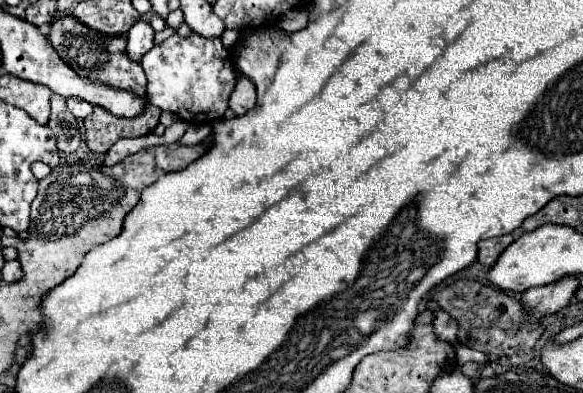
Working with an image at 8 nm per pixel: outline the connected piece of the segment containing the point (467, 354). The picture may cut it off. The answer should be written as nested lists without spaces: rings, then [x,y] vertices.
[[[457,345],[455,351],[457,351],[457,363],[459,363],[459,365],[461,365],[461,363],[467,363],[467,361],[477,361],[477,363],[483,363],[483,365],[489,363],[489,359],[487,359],[485,355],[481,355],[479,351],[469,349],[469,347],[465,347],[465,345]]]

